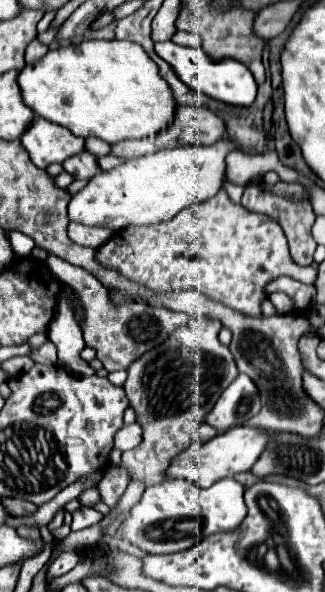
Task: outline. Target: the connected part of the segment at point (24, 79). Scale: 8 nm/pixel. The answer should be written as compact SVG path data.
M83 40L75 46L53 48L41 60L21 68L17 84L21 88L23 102L35 112L35 116L65 126L75 136L97 136L107 144L157 134L169 124L169 120L173 120L177 106L167 82L159 76L157 64L139 44L129 40Z

